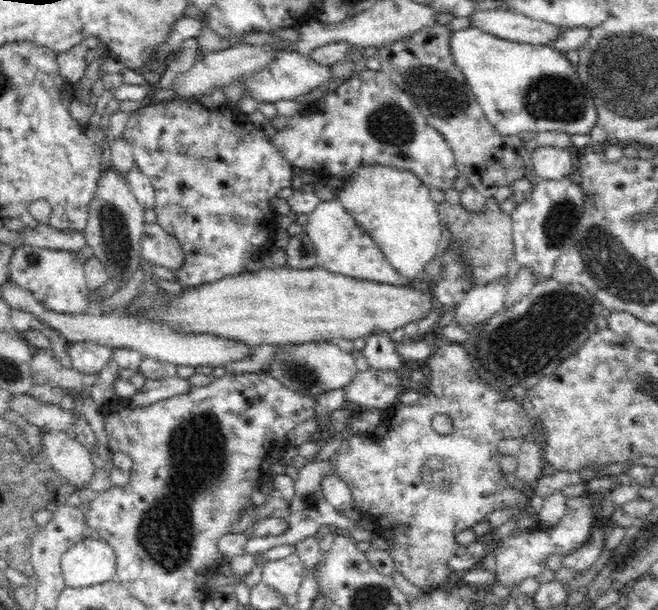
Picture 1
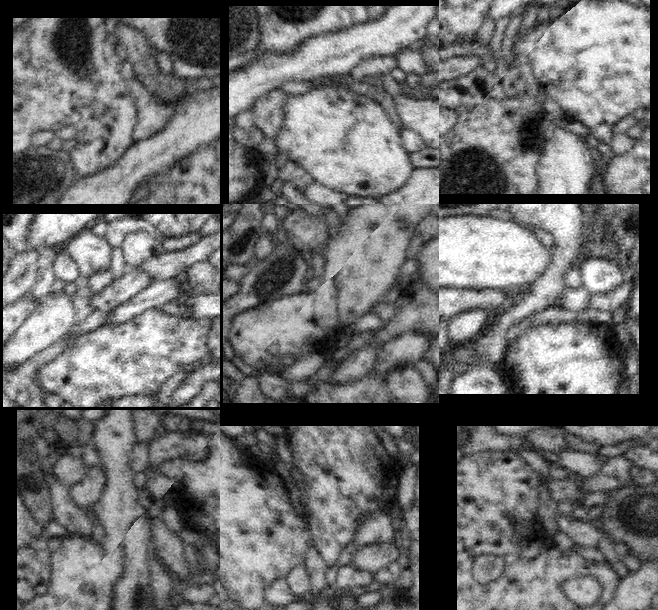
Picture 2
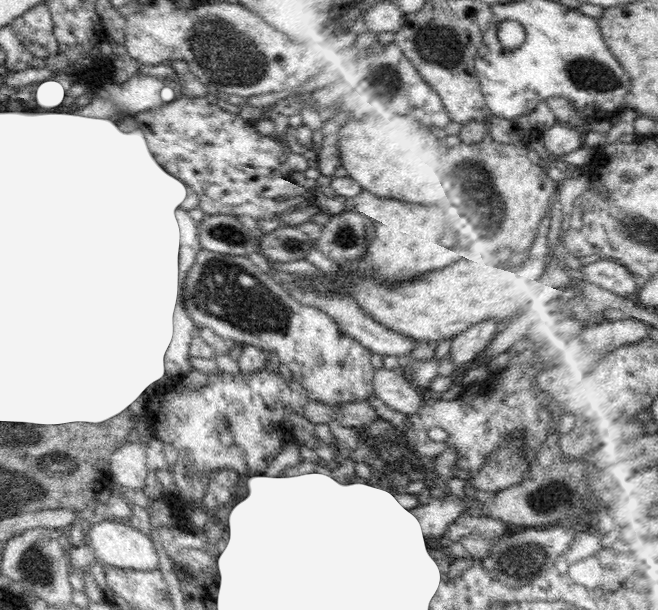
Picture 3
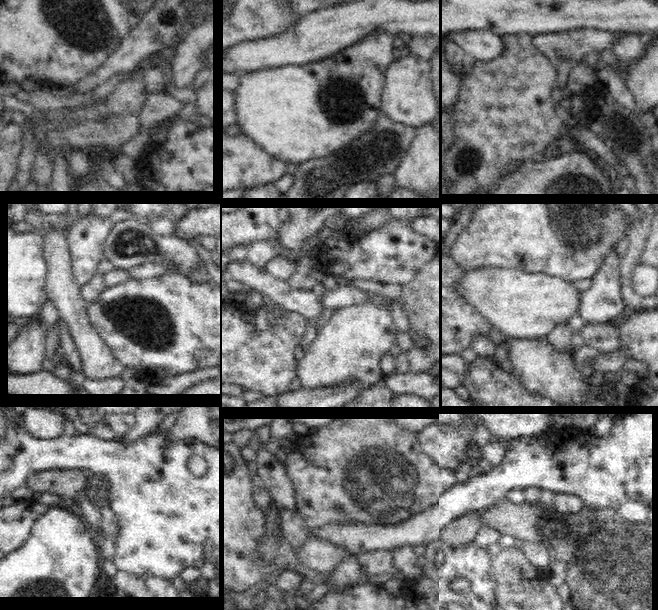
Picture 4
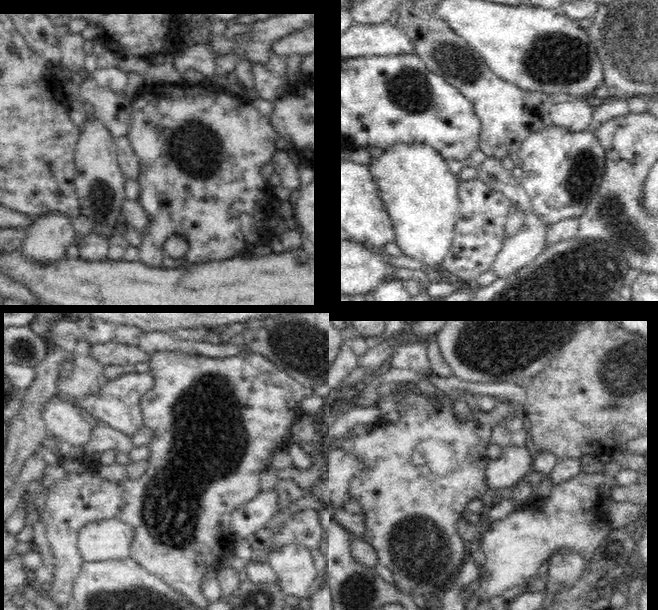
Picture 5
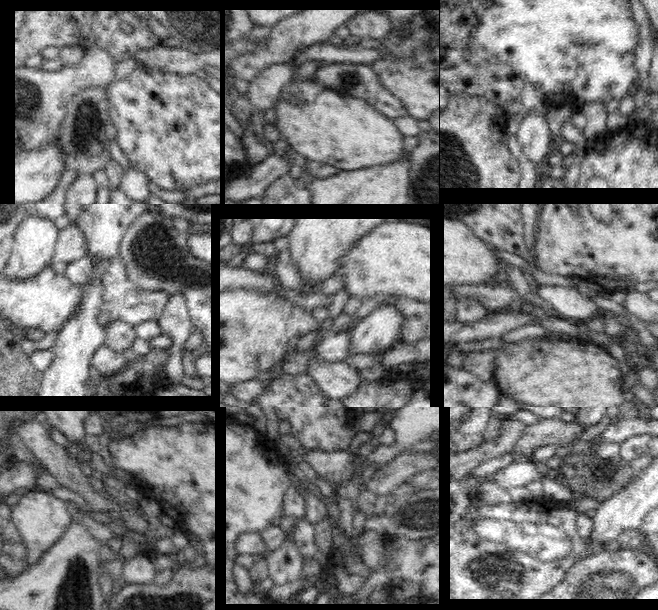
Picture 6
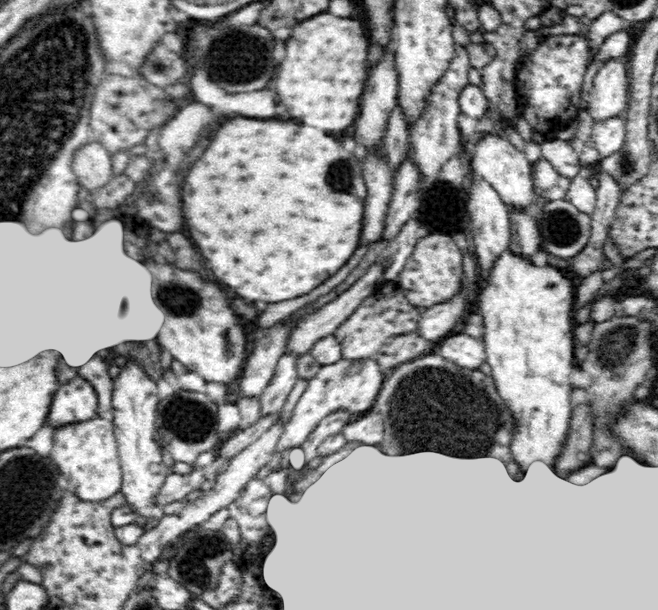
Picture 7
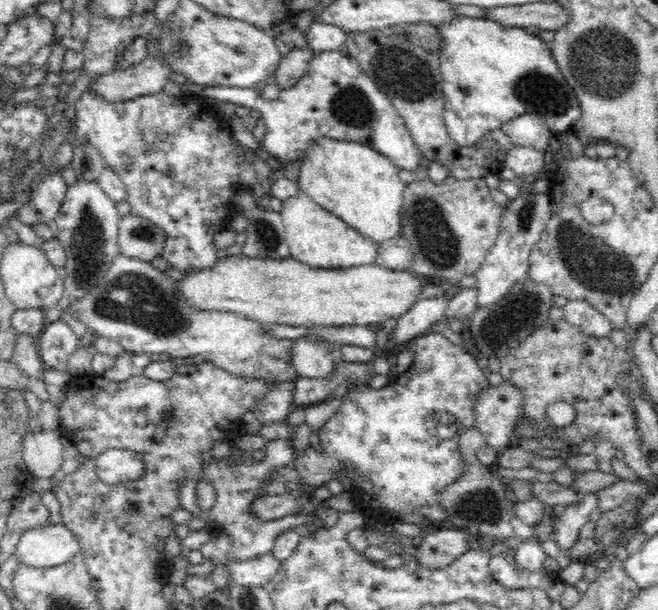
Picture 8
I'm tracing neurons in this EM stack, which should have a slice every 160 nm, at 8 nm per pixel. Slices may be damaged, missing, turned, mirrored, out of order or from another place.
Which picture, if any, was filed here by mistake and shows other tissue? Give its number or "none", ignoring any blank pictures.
7

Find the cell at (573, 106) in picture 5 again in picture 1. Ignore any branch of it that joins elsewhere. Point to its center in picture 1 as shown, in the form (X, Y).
(551, 163)

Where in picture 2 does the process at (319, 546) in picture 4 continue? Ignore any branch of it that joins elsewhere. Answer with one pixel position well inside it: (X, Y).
(371, 558)

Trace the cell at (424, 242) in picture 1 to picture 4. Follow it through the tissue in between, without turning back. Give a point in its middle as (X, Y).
(303, 112)

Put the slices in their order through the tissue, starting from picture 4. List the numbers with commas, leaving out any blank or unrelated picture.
4, 2, 6, 3, 8, 1, 5

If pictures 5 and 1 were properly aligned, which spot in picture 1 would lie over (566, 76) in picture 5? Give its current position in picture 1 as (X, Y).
(551, 110)

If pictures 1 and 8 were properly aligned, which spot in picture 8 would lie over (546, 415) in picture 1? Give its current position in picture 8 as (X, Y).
(514, 402)

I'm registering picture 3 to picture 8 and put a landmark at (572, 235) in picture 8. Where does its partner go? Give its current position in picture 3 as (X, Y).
(606, 200)

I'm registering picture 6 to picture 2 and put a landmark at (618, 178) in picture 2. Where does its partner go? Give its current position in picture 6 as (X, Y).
(577, 216)

